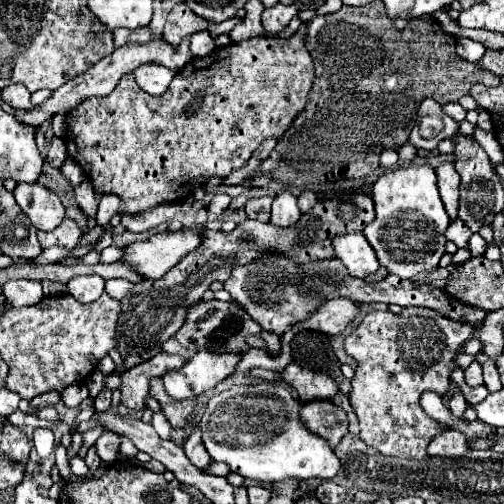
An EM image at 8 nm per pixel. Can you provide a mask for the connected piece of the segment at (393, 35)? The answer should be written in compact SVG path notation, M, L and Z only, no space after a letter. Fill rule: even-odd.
M374 1L374 3L368 3L364 7L342 7L340 11L336 13L330 13L330 15L320 15L320 17L314 17L312 21L306 23L308 25L308 37L306 37L306 49L310 51L312 59L314 59L314 69L316 69L316 77L314 77L314 85L308 93L308 103L304 107L304 111L292 121L292 125L286 129L286 133L278 139L278 145L276 149L268 155L268 159L264 159L258 169L248 177L260 177L260 175L270 175L274 181L278 183L290 183L290 185L296 185L296 187L306 187L310 183L330 183L330 181L338 181L338 179L362 179L362 177L368 177L372 175L378 167L380 167L380 153L384 149L398 149L400 145L404 145L410 137L410 131L418 119L418 107L420 107L420 101L426 99L426 97L432 97L436 99L440 105L446 105L446 103L458 103L464 95L468 95L470 87L474 83L482 83L488 87L497 87L500 84L500 79L493 73L490 73L488 69L480 67L478 63L470 63L470 61L464 61L462 57L456 55L456 37L454 35L448 35L442 31L442 27L432 19L432 17L420 17L420 19L414 19L408 23L406 29L396 29L392 25L392 21L388 19L386 15L386 9L382 5L382 1Z

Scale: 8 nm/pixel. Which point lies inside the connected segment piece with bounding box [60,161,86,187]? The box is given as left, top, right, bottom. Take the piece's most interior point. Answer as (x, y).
(70, 170)

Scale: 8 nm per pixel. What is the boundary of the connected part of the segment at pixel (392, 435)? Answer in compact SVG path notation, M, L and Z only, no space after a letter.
M404 307L400 313L390 311L370 311L362 323L344 339L346 353L358 361L356 375L352 379L352 393L350 405L360 423L360 439L380 451L382 455L390 457L404 457L404 459L424 459L428 443L444 433L448 427L438 423L436 419L428 417L420 405L420 395L424 391L434 391L440 397L446 397L446 391L452 383L452 371L456 365L456 355L462 351L462 345L472 339L472 325L452 321L442 317L434 309L424 307Z

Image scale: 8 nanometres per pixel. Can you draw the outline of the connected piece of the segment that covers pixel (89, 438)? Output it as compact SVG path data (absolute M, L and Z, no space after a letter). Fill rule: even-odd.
M97 426L93 429L87 430L82 433L83 436L83 446L79 450L78 454L81 458L85 458L88 449L94 445L97 439L105 432L108 432L107 429L102 429L102 427Z

